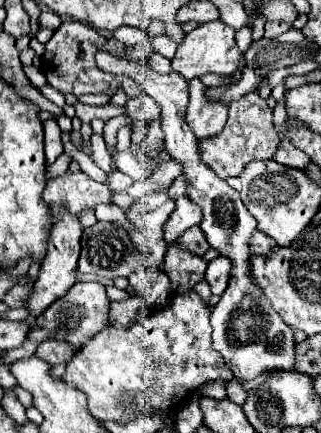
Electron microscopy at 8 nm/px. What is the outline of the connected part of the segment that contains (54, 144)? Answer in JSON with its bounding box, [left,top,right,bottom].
[43,118,63,164]

